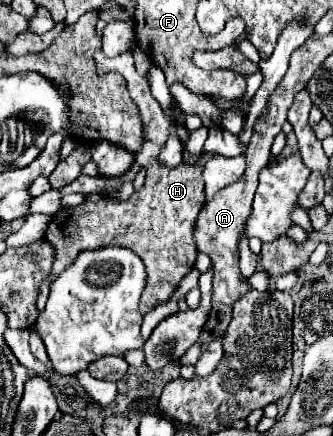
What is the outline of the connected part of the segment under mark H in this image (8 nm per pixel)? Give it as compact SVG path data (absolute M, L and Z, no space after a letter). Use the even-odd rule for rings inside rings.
M101 50L97 54L97 64L99 72L107 70L117 70L119 74L125 76L129 94L133 102L139 108L141 120L143 120L143 130L145 130L145 142L141 146L141 152L137 154L137 162L147 166L147 178L145 184L139 192L133 192L133 196L127 202L113 202L105 198L103 194L91 194L89 200L81 206L73 208L63 208L59 210L49 228L45 238L53 244L55 248L55 264L49 276L61 274L65 268L69 268L77 252L83 250L95 250L101 246L125 246L137 252L137 256L145 262L147 268L147 288L141 296L139 310L145 314L149 308L153 308L155 302L165 302L169 296L175 292L179 280L193 268L195 258L197 258L197 248L193 240L193 224L201 212L205 194L203 194L203 164L201 160L195 166L179 164L175 168L163 168L157 164L157 150L163 146L163 142L169 136L169 124L163 116L161 104L153 98L149 90L147 78L139 76L135 70L133 54L121 54L113 60L109 60Z

